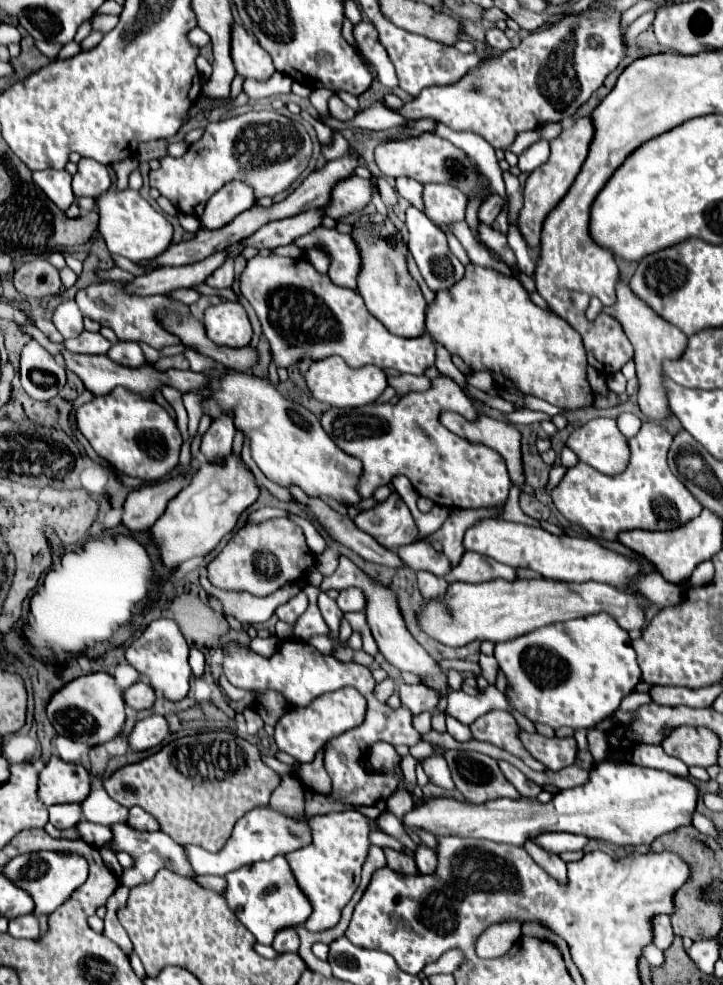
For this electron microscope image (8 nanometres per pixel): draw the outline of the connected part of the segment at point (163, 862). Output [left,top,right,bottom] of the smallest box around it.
[102,823,194,889]

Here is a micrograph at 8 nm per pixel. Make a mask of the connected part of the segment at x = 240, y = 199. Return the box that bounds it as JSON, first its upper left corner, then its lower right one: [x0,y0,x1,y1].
[200,181,254,229]

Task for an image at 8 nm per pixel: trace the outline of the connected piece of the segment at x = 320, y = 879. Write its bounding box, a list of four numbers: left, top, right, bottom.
[286,811,368,931]

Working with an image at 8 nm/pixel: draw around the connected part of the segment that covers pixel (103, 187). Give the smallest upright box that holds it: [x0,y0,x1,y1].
[72,159,112,197]

